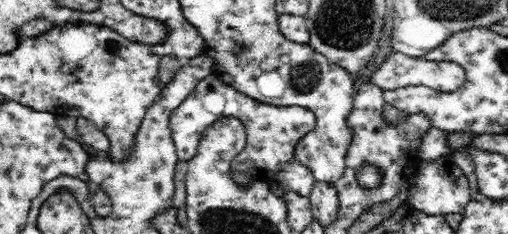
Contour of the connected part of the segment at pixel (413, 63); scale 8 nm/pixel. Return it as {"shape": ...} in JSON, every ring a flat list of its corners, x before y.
{"shape":[[392,52,369,79,383,91,397,90,406,86,426,86,442,92,453,92,466,81,465,69,453,61,438,61,410,57]]}

